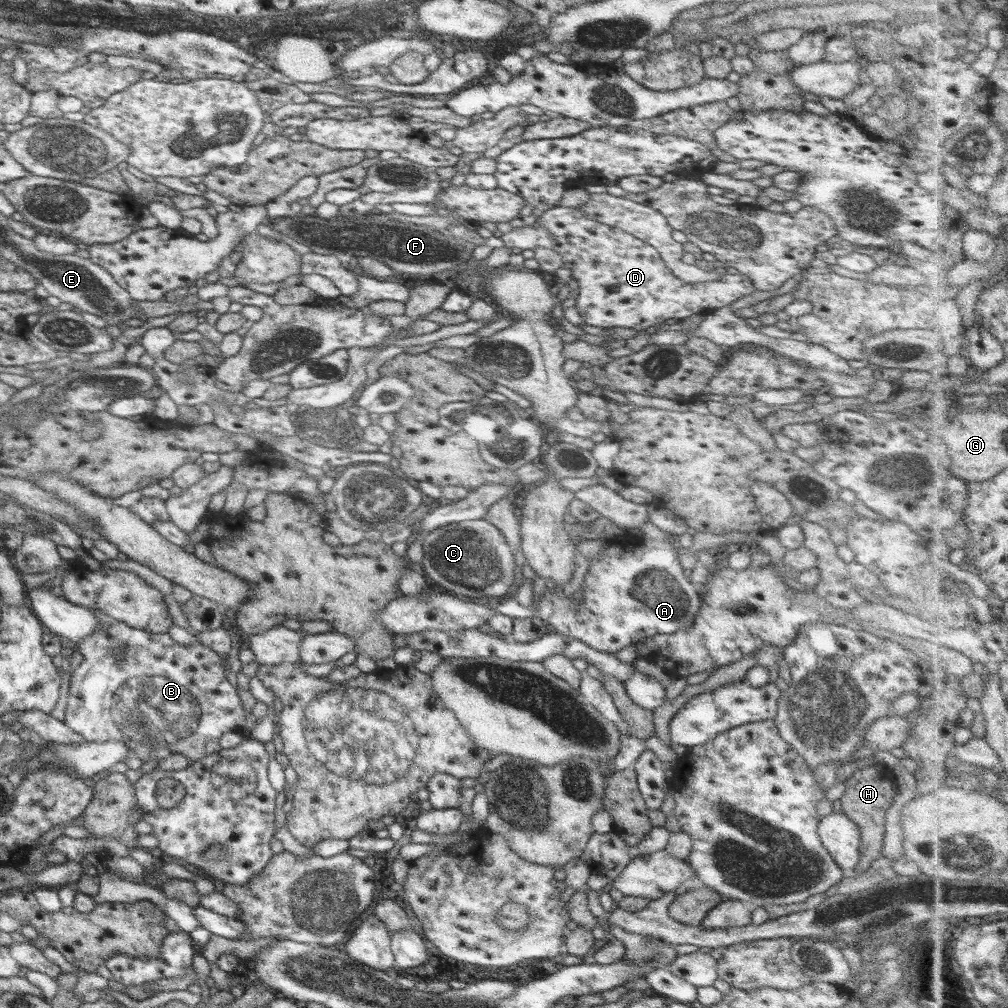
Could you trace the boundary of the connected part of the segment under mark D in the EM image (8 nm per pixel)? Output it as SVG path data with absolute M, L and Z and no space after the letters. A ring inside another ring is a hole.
M553 206L542 212L535 221L546 229L555 240L553 250L563 261L561 268L571 271L571 278L577 281L578 295L575 307L585 325L611 330L614 327L633 329L638 332L648 327L656 327L672 320L681 322L694 315L705 315L721 307L731 305L741 296L754 292L749 278L743 274L721 274L719 280L704 284L685 284L673 276L659 258L658 253L645 242L619 232L617 228L603 226L591 216L583 216L579 208Z

